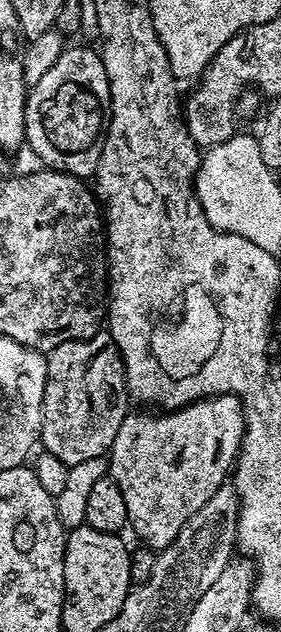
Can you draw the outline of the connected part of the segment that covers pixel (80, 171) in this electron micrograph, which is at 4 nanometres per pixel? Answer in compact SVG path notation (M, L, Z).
M93 47L66 48L55 67L39 79L25 98L25 141L48 168L89 179L96 174L99 155L112 114L111 87L100 52Z

